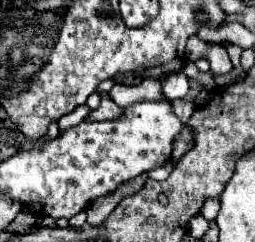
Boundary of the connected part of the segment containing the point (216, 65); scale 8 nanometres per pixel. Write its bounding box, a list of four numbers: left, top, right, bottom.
[198,46,232,74]

